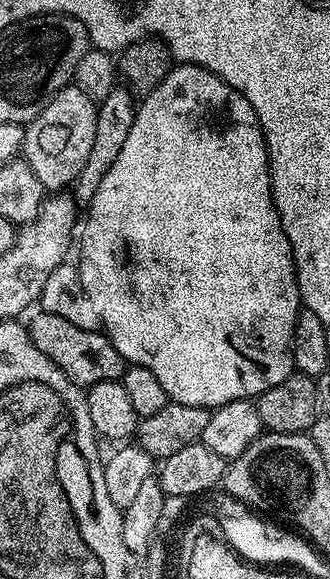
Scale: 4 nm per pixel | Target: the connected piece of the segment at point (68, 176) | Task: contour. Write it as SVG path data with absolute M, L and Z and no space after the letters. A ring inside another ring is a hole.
M74 84L58 90L38 116L26 123L21 154L41 180L44 191L66 191L78 179L93 148L93 132L97 132L96 99Z

